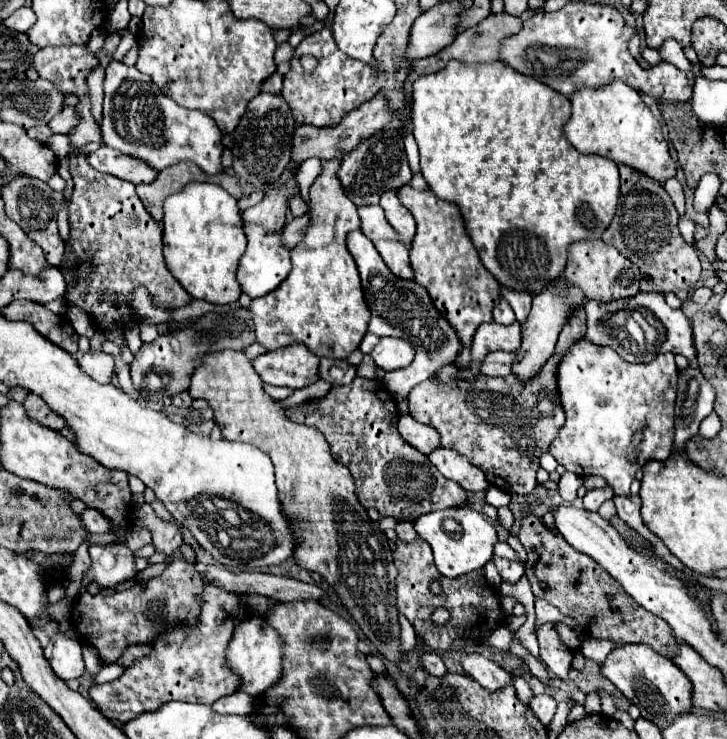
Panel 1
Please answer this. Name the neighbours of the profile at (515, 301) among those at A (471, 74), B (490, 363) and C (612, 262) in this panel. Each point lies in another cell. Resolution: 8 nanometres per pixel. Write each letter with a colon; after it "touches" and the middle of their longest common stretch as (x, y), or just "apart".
A: touches (517, 289)
B: apart
C: apart

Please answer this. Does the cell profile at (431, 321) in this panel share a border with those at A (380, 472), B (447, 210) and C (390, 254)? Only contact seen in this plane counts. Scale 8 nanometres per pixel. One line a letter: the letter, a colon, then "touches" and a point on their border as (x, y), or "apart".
A: touches (391, 394)
B: touches (439, 312)
C: touches (387, 265)

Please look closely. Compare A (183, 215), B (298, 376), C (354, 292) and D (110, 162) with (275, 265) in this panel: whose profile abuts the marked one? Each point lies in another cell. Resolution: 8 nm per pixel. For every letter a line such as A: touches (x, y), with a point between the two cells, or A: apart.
A: touches (240, 257)
B: apart
C: touches (282, 281)
D: apart

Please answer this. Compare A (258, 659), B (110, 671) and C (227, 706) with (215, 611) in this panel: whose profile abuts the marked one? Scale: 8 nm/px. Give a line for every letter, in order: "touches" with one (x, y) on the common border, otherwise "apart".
A: touches (225, 650)
B: touches (112, 679)
C: touches (223, 696)

